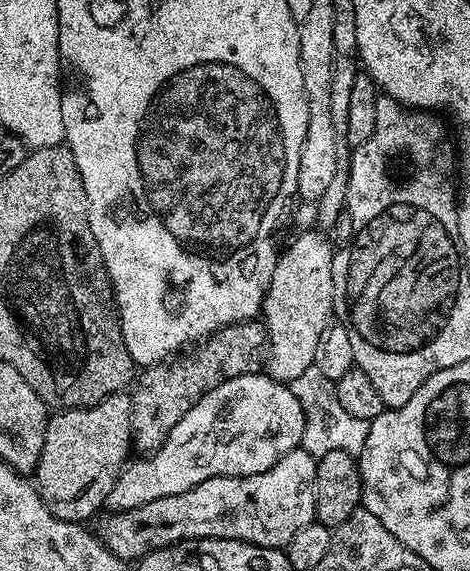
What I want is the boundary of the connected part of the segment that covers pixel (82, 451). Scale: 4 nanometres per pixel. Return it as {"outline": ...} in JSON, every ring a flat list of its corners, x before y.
{"outline":[[129,392,113,393,86,409,63,409,55,412,46,422,44,451,40,451,36,470,36,488,44,507,48,507,48,511,52,511,56,519,89,522,89,517,98,508,101,510,105,506,108,491,112,491,116,479,128,464,128,458,131,456,129,453,132,453]]}

